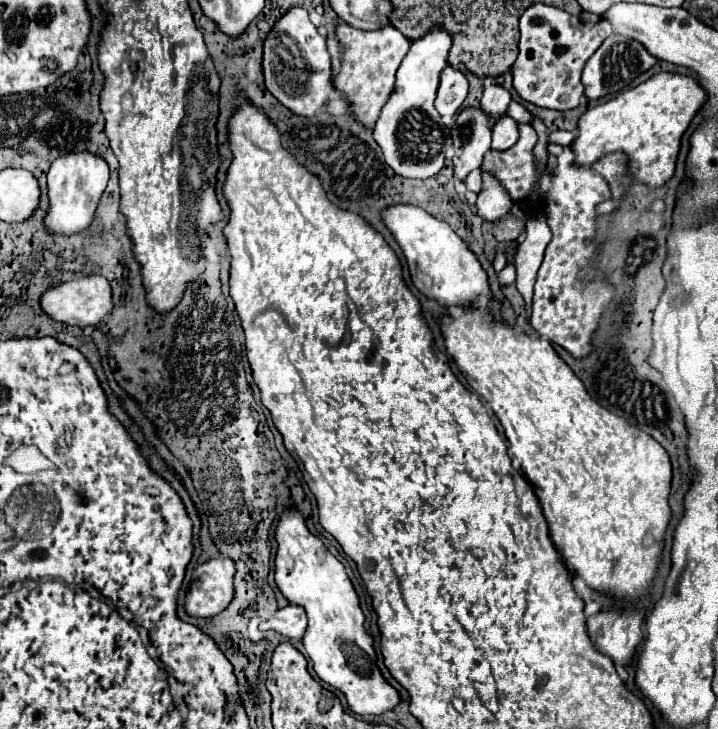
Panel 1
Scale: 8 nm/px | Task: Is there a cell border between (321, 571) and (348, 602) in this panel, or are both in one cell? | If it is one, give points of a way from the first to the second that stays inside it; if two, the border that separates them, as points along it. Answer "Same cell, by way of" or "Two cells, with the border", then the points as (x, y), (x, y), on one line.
Same cell, by way of (334, 590)

